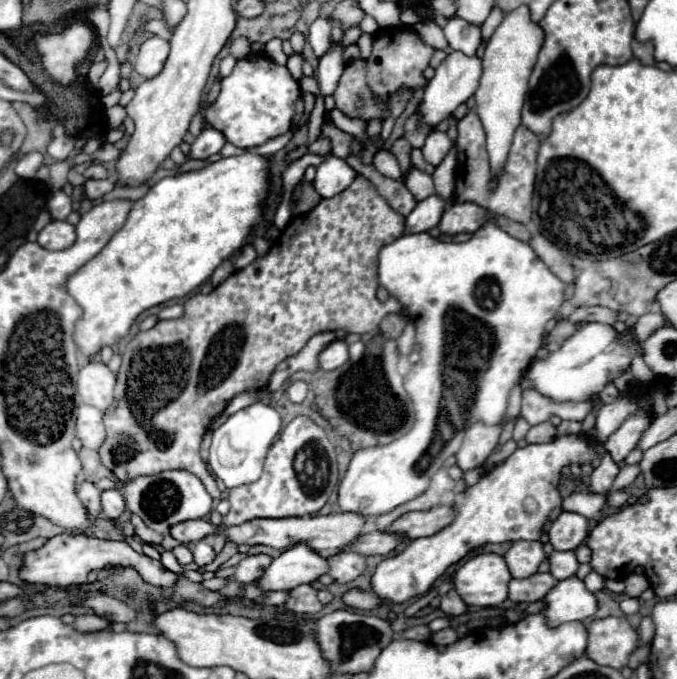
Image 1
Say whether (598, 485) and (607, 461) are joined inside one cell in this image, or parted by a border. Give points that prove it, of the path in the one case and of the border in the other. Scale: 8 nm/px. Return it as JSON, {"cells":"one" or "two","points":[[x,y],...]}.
{"cells":"one","points":[[599,473]]}

